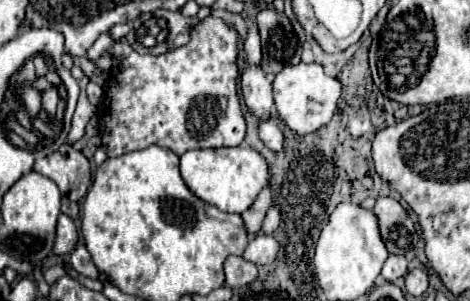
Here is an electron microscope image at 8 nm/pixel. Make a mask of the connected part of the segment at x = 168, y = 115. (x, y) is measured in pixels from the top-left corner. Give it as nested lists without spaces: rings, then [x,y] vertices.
[[[208,16],[198,26],[192,28],[192,38],[186,46],[170,50],[160,56],[138,54],[128,42],[122,38],[114,42],[110,52],[122,58],[120,68],[112,74],[110,82],[104,88],[104,100],[98,106],[100,118],[100,136],[102,148],[108,158],[116,158],[128,154],[138,148],[146,148],[150,144],[172,150],[182,156],[188,150],[200,148],[222,148],[222,146],[240,146],[246,134],[246,122],[240,110],[238,100],[238,66],[236,66],[236,50],[238,34],[224,24],[224,20]]]

